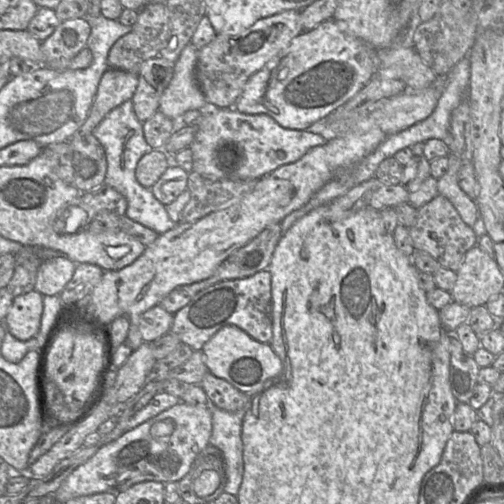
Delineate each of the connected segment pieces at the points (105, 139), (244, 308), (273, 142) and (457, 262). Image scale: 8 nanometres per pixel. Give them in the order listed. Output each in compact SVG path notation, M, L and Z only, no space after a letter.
M127 100L110 111L99 123L92 134L104 148L107 160L107 172L104 184L114 188L127 200L125 215L131 220L154 230L158 235L176 226L168 216L166 205L153 195L150 188L143 187L135 177L138 161L149 150L143 134L142 122L137 118L132 100Z
M265 269L250 277L220 281L198 292L186 306L174 314L170 333L176 335L182 344L189 345L194 351L202 350L204 344L226 325L237 326L254 340L270 344L273 336L271 312L271 274Z
M207 107L193 124L196 134L188 146L192 151L193 171L210 180L257 180L333 138L308 130L283 128L267 114L245 114L235 108Z
M441 194L417 209L417 218L413 226L408 228L415 251L431 255L443 268L457 271L472 247L477 245L478 237L472 227L460 217L452 203Z

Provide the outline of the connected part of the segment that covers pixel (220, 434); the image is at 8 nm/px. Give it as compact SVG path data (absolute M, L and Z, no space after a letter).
M212 407L212 434L209 444L221 450L225 462L224 492L237 496L244 471L241 438L245 410L227 412Z

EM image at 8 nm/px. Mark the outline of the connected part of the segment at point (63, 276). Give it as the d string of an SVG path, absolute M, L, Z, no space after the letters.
M64 255L42 261L36 275L34 291L43 296L59 296L71 280L75 267L76 264Z

